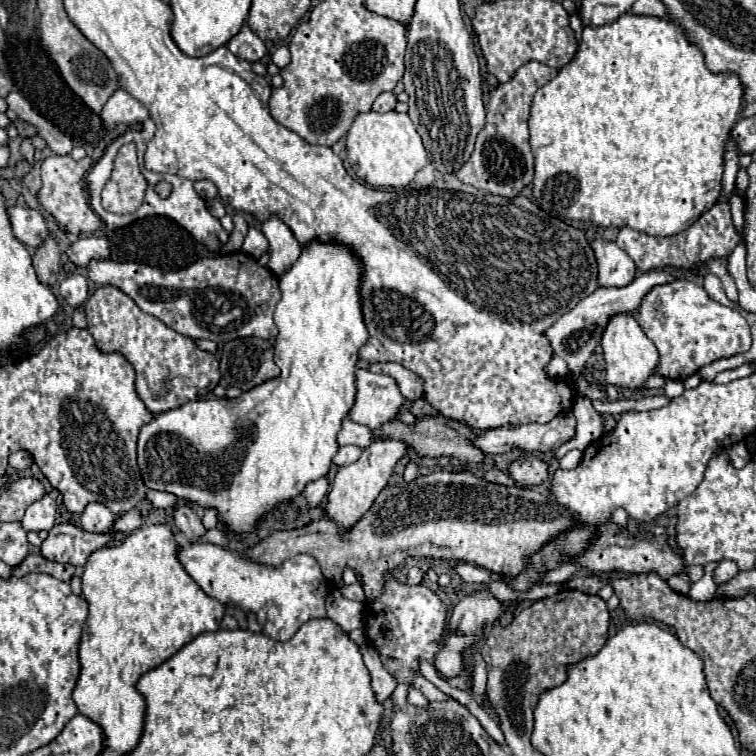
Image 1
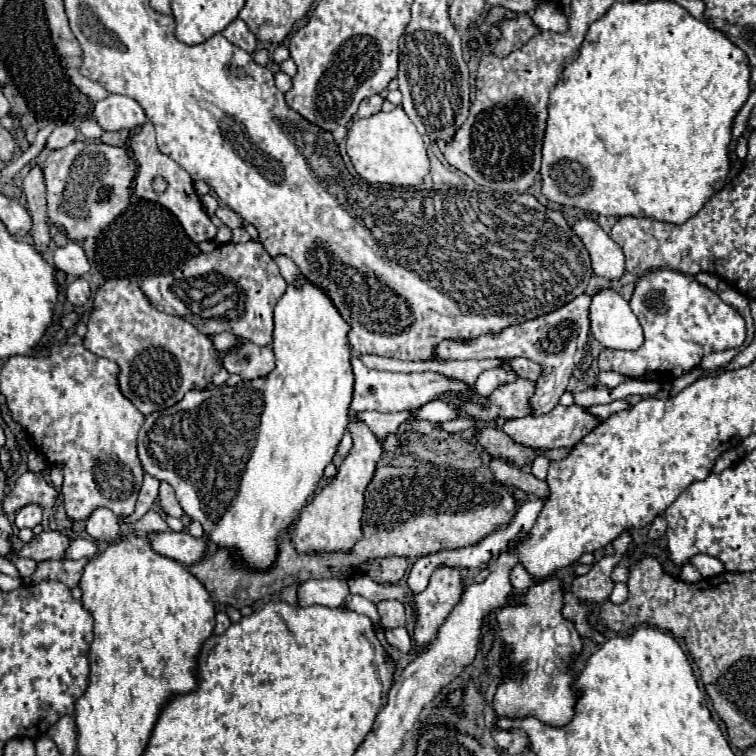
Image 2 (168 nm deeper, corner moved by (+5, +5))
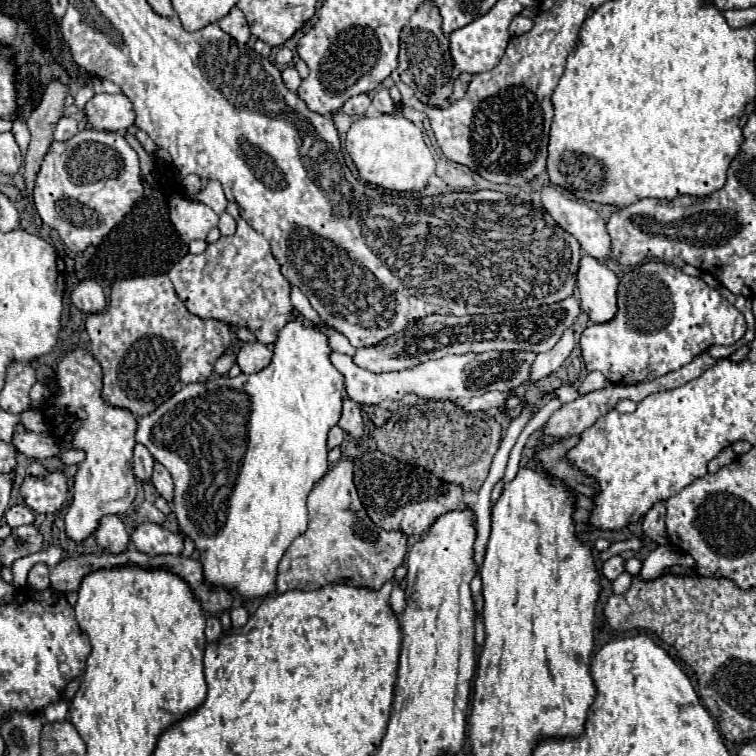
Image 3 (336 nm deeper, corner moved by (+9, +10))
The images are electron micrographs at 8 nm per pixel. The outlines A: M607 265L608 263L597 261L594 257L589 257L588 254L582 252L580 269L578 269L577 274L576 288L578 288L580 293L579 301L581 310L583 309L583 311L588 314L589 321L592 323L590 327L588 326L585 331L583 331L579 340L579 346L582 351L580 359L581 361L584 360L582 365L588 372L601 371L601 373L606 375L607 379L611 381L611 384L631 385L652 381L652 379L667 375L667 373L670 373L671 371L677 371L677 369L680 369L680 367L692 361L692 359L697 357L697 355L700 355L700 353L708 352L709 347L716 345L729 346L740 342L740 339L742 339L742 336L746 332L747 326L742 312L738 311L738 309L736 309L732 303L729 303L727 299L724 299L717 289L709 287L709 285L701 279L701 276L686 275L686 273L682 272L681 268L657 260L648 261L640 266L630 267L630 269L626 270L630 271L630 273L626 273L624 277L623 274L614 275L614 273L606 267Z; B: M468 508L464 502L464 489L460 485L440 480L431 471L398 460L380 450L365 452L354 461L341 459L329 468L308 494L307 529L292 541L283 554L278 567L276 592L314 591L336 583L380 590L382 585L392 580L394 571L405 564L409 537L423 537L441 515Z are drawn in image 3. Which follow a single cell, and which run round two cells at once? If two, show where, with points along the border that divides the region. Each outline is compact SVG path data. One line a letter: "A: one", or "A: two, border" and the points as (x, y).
A: two, border (620, 275), (616, 292), (617, 311), (615, 317), (606, 323), (592, 324)
B: two, border (353, 461), (353, 483), (367, 516), (377, 526), (388, 531), (397, 530), (407, 538)

